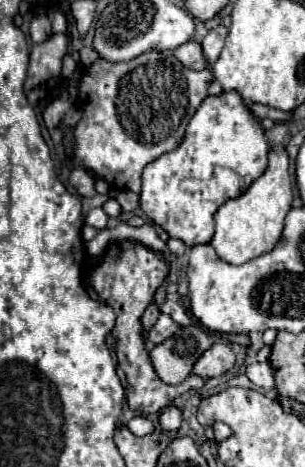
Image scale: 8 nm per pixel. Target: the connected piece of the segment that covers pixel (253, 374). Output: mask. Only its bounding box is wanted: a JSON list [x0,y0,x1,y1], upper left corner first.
[246,362,274,388]

